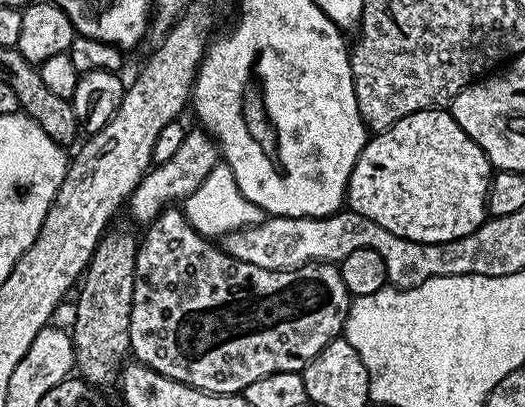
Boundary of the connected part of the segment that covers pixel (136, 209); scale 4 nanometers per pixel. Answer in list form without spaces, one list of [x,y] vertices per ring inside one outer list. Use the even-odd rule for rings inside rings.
[[[192,128],[185,135],[185,143],[181,143],[181,148],[169,159],[169,163],[161,163],[148,169],[147,173],[141,179],[141,183],[131,193],[129,210],[131,217],[135,221],[140,221],[143,227],[146,227],[163,212],[164,209],[182,202],[213,171],[215,165],[220,164],[221,154],[218,145],[215,144],[210,133],[202,128]]]

